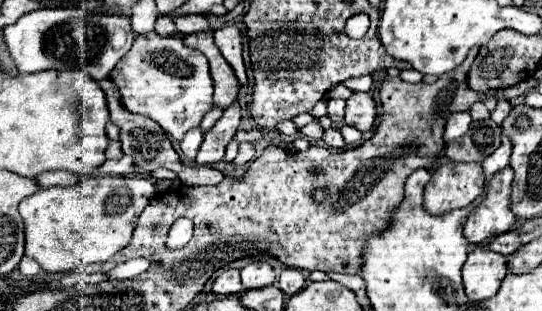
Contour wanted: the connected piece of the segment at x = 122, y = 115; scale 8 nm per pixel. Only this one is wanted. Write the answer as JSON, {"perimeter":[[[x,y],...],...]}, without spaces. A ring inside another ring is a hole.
{"perimeter":[[[105,78],[99,82],[101,90],[105,92],[105,98],[107,98],[107,108],[109,108],[109,114],[111,114],[111,122],[115,126],[121,128],[121,146],[123,146],[123,154],[127,156],[133,156],[135,164],[141,166],[147,174],[151,174],[153,170],[157,168],[167,168],[167,170],[173,170],[173,172],[179,172],[181,170],[181,160],[179,160],[179,154],[175,152],[175,148],[171,146],[167,134],[163,132],[163,128],[153,122],[151,118],[147,116],[137,116],[137,114],[131,114],[127,110],[123,110],[123,104],[119,102],[119,90],[117,86],[113,84],[113,80]]]}

